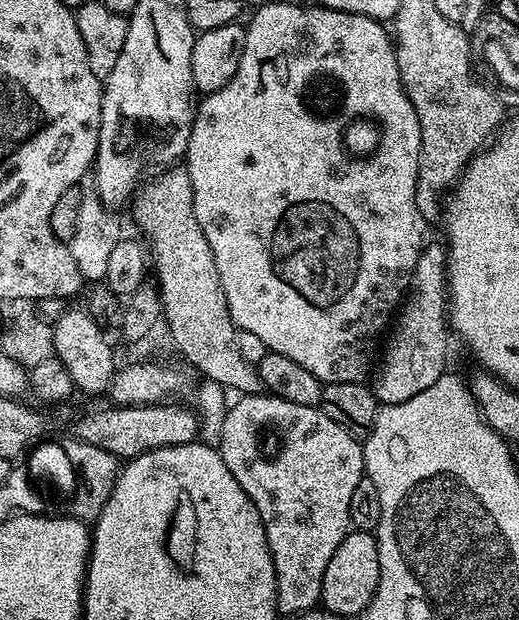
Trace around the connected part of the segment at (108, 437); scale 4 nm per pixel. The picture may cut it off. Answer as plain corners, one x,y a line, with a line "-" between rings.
181,405
110,406
83,416
73,429
74,436
92,446
110,451
118,460
126,461
149,450
192,445
199,437
199,422

